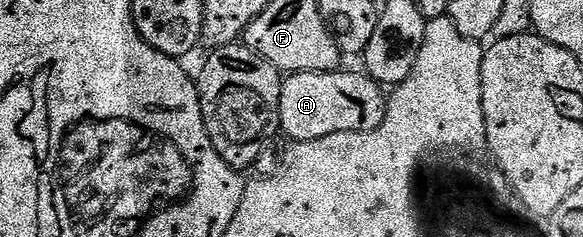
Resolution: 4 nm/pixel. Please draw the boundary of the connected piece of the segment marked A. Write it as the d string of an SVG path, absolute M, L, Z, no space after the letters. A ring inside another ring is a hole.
M298 71L282 82L280 98L280 131L292 138L293 144L318 141L330 133L369 131L384 120L386 91L368 74L359 71Z

